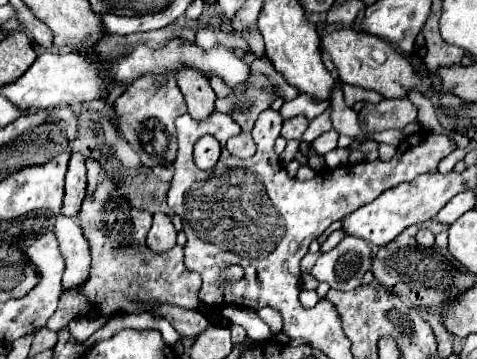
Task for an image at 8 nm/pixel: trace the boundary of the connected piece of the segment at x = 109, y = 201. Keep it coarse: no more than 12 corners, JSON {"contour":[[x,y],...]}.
{"contour":[[105,179],[77,221],[93,251],[47,329],[77,317],[197,309],[179,245],[149,253],[151,213]]}

